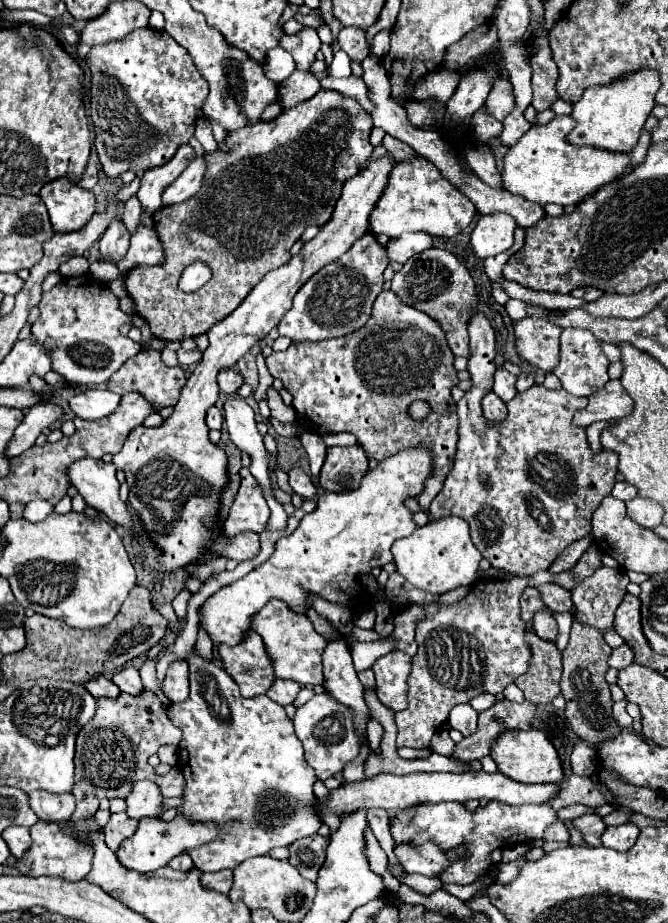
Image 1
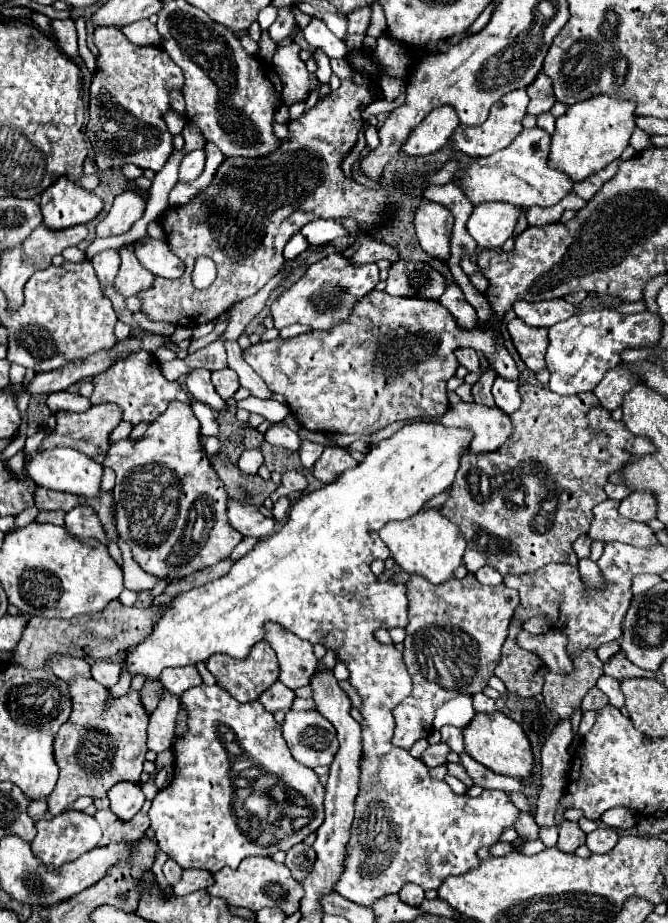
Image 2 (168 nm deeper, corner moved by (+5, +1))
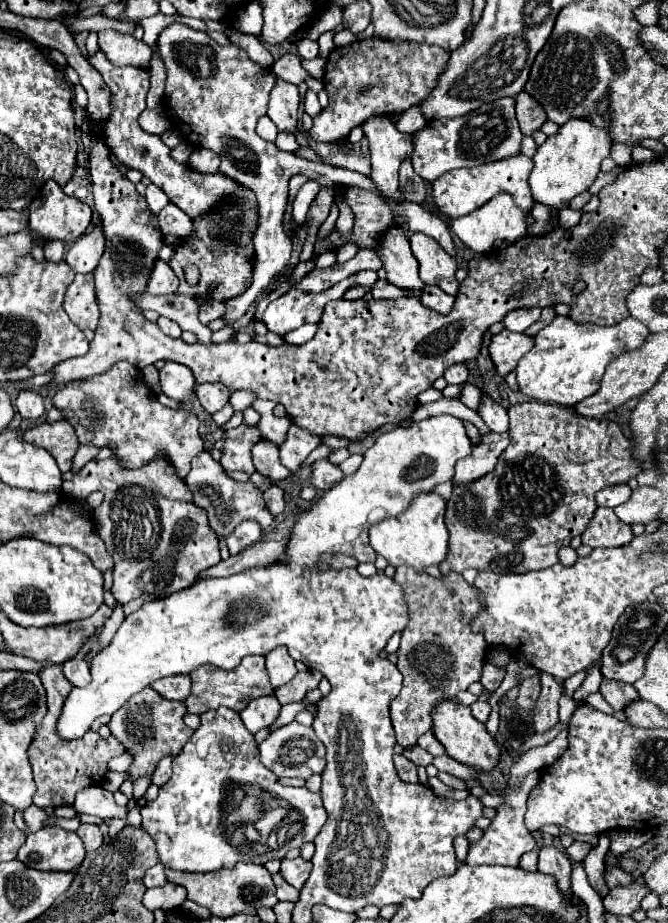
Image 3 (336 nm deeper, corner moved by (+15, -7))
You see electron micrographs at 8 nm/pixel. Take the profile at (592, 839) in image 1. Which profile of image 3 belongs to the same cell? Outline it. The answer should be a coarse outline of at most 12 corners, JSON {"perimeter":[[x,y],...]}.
{"perimeter":[[555,846],[539,850],[539,872],[557,878],[565,898],[571,892],[569,858]]}

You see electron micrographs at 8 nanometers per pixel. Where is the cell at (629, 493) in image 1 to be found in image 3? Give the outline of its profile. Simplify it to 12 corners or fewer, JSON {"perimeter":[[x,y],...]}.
{"perimeter":[[615,484],[595,494],[597,506],[615,508],[631,496],[627,484]]}

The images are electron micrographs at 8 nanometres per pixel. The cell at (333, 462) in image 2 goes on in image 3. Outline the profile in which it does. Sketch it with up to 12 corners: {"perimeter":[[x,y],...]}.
{"perimeter":[[329,460],[313,464],[311,484],[329,490],[343,478],[339,466]]}

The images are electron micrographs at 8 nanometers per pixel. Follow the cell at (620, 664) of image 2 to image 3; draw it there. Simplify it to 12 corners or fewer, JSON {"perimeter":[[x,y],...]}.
{"perimeter":[[603,680],[599,692],[615,712],[637,700],[631,684]]}

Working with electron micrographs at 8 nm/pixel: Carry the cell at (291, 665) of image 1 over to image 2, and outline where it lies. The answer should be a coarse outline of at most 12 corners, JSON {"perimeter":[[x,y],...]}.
{"perimeter":[[267,622],[265,642],[279,658],[279,680],[311,684],[317,658],[311,642]]}

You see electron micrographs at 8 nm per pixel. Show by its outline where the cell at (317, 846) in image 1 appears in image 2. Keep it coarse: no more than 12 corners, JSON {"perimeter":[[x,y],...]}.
{"perimeter":[[297,844],[287,852],[285,866],[297,882],[313,870],[315,850]]}

